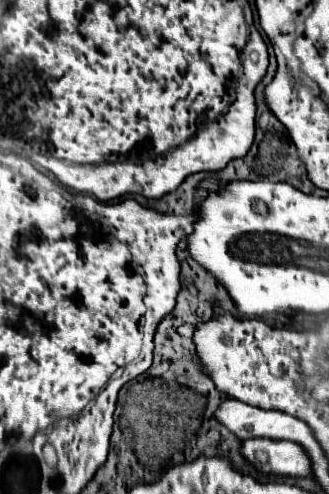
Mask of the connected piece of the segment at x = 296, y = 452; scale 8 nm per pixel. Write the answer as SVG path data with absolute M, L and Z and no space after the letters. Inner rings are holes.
M267 437L247 439L241 453L263 473L313 477L313 463L301 445L293 441L269 441Z

